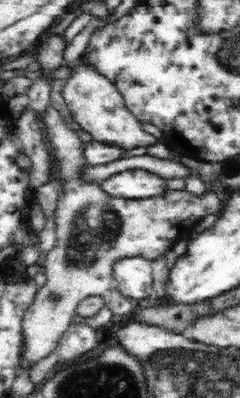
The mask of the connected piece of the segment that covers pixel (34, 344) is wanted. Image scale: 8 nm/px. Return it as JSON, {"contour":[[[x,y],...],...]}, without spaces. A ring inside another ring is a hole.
{"contour":[[[49,107],[48,113],[41,119],[45,138],[51,145],[55,156],[55,177],[62,181],[62,190],[56,206],[56,233],[58,240],[55,246],[42,256],[42,272],[46,275],[46,284],[38,287],[32,304],[24,311],[21,320],[21,351],[17,370],[30,370],[34,364],[57,351],[63,332],[67,330],[72,318],[77,314],[78,303],[87,296],[105,297],[113,287],[113,264],[120,257],[142,256],[151,261],[162,258],[175,242],[187,234],[192,226],[203,217],[218,215],[222,210],[222,198],[207,188],[201,195],[186,190],[165,189],[156,196],[143,199],[118,199],[106,194],[99,182],[87,184],[79,180],[79,172],[87,167],[84,162],[82,140],[56,109]]]}

